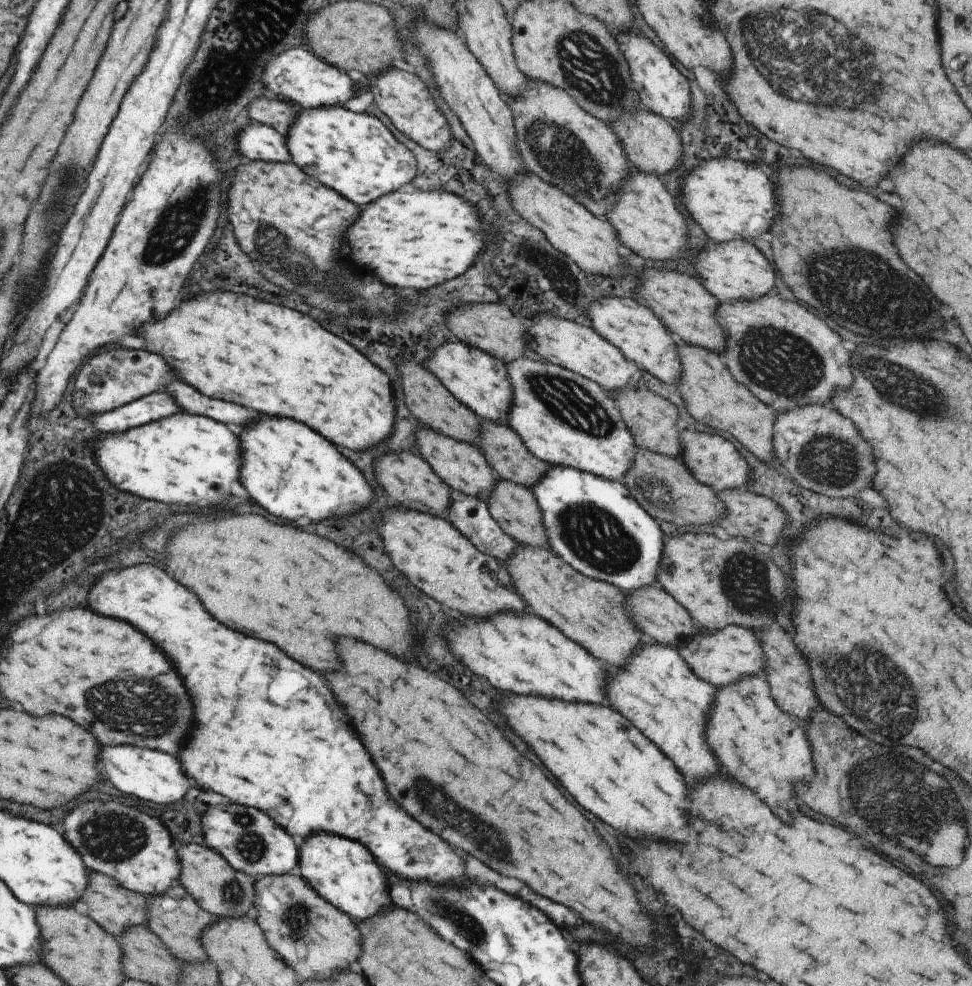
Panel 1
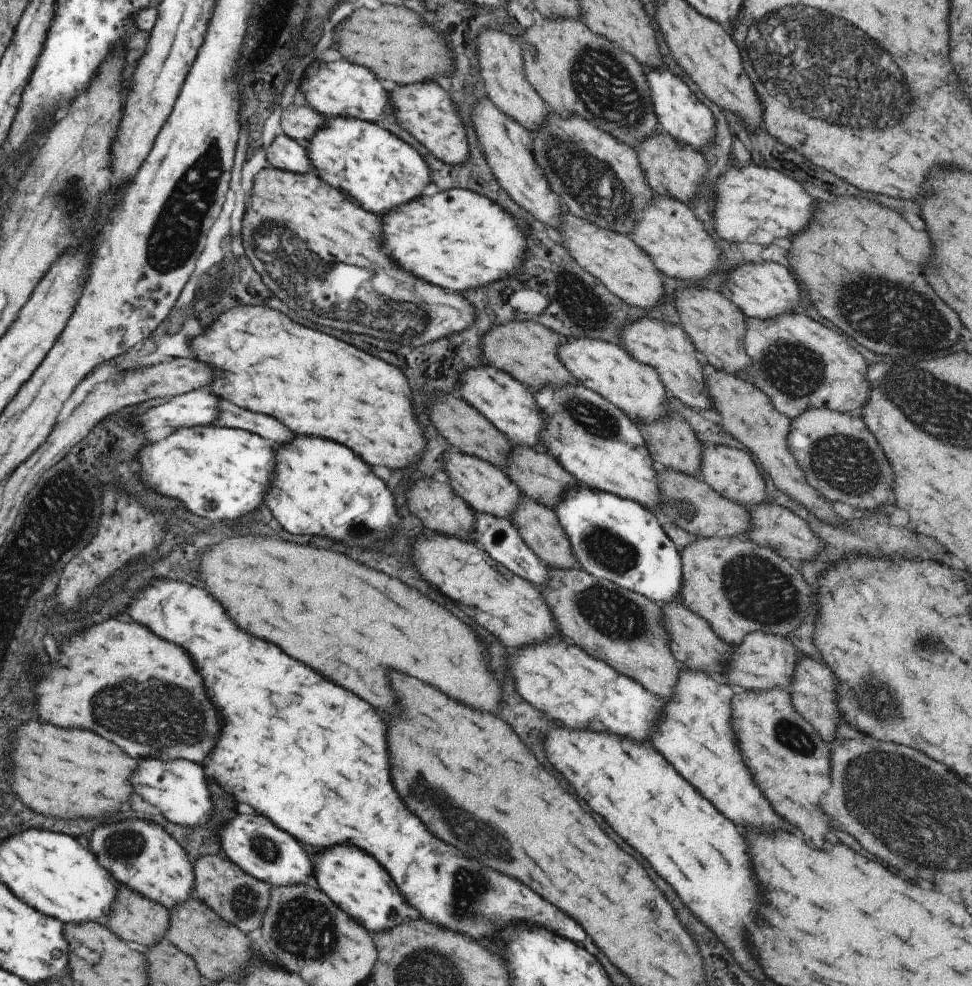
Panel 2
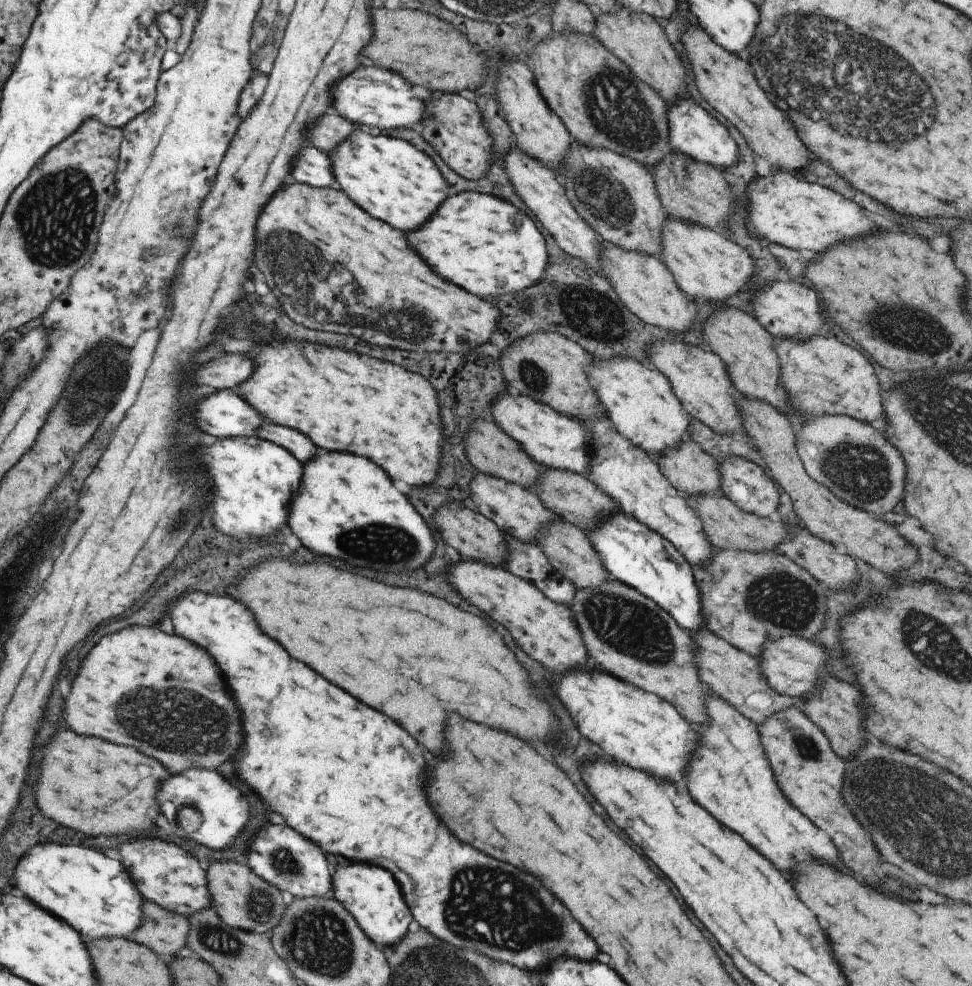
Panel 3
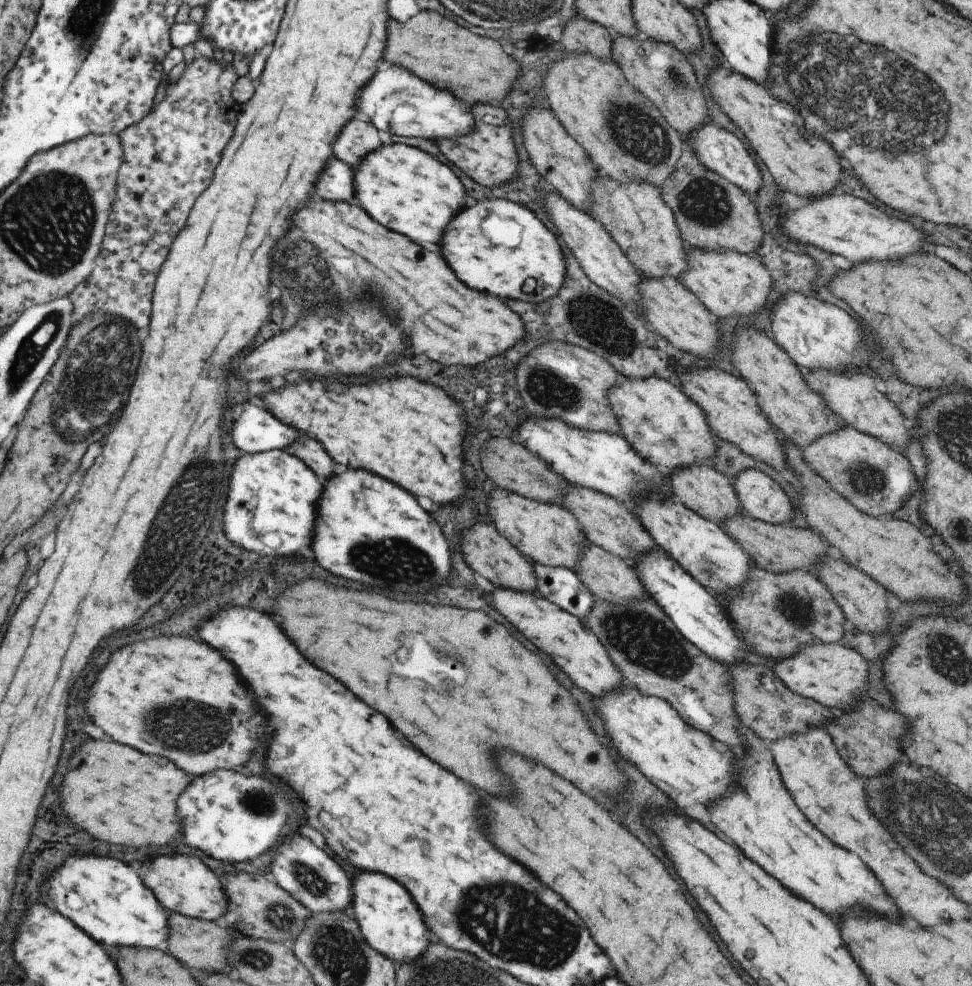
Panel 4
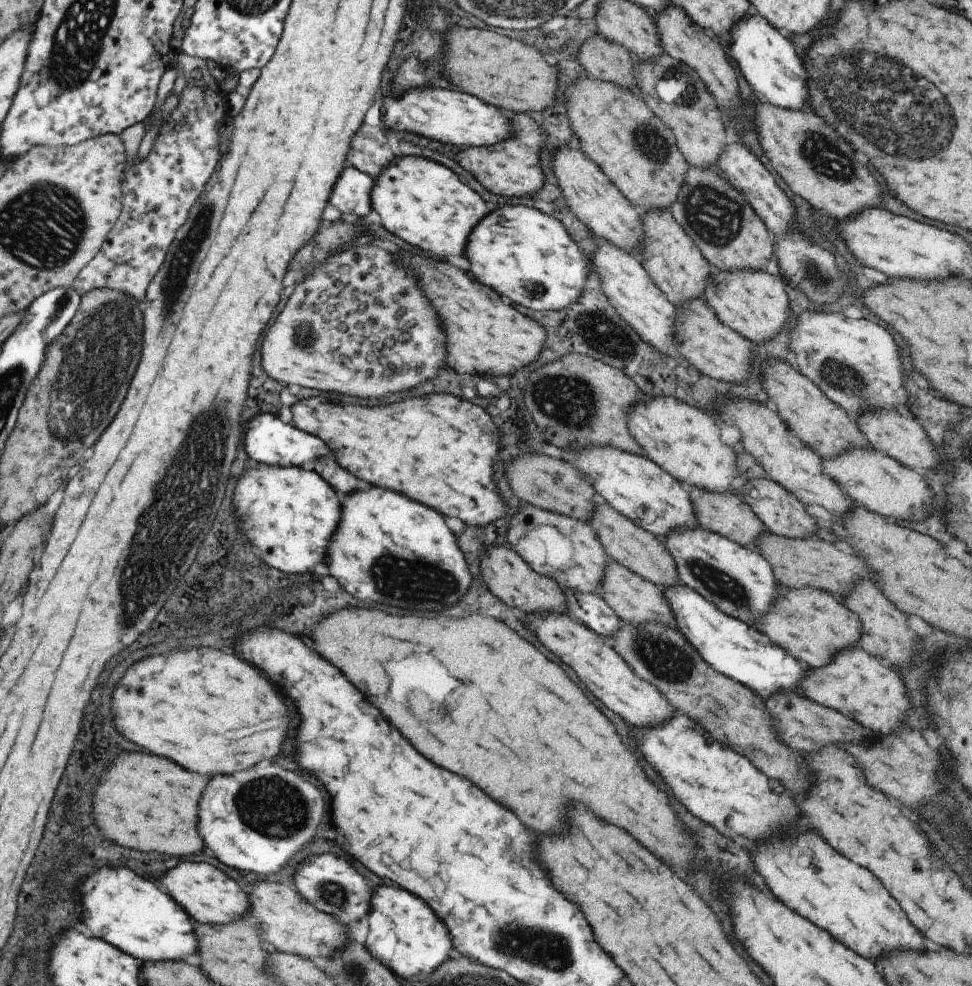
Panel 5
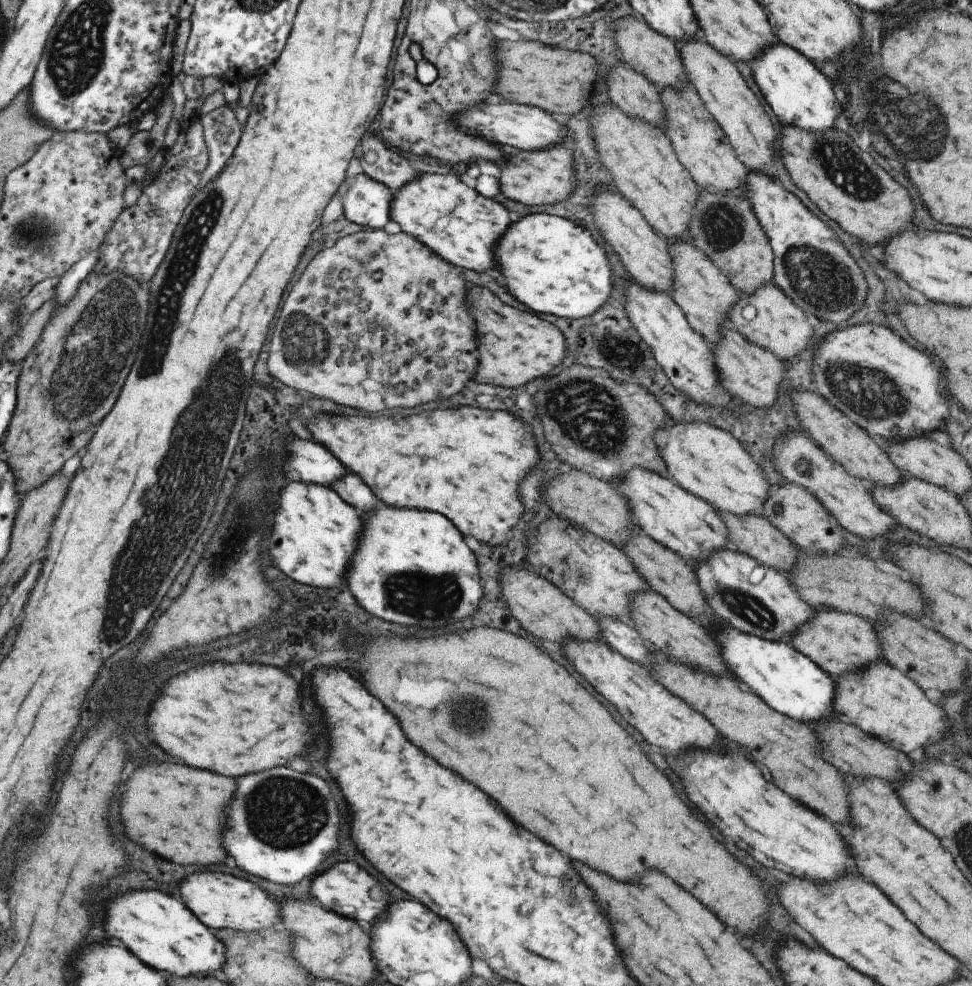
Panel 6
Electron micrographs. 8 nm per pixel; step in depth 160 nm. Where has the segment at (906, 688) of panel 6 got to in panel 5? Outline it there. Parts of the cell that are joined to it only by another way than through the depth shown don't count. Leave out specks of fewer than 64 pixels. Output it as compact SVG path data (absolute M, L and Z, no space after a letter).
M856 645L837 651L825 666L807 670L808 676L800 682L798 690L809 700L840 712L873 735L892 734L896 726L903 724L902 716L909 708L909 702L894 668Z

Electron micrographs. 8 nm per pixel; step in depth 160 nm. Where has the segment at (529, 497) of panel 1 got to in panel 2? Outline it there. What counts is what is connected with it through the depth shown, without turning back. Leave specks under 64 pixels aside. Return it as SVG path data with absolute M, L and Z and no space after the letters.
M521 494L520 501L516 504L516 509L512 512L509 522L516 528L523 542L547 567L569 569L573 566L577 566L577 559L571 552L568 540L564 535L564 530L556 521L556 516L550 508L540 505L533 499Z

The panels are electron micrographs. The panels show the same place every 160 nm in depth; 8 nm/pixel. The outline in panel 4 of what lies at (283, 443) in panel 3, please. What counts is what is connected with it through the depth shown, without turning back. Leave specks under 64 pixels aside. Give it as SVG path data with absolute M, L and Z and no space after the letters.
M299 433L289 446L284 446L282 449L304 462L319 480L325 480L333 474L331 458L315 440L311 440L311 436Z

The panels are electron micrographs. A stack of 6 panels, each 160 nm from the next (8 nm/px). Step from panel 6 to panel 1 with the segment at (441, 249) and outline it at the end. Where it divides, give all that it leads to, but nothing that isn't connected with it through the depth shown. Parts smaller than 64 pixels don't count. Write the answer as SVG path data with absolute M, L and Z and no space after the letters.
M325 105L317 108L310 109L300 109L300 113L294 116L292 123L287 127L281 130L284 143L286 144L287 152L289 153L290 162L293 162L297 168L300 168L306 175L309 175L311 178L317 179L317 182L320 182L323 186L328 186L331 190L337 190L343 198L349 198L351 202L355 202L357 206L361 204L367 204L367 202L373 202L376 198L379 198L381 195L392 193L396 191L399 186L402 184L407 184L413 176L416 168L416 158L409 152L409 149L403 144L400 143L392 134L390 129L388 129L384 124L381 124L381 121L369 113L357 113L352 112L341 105Z

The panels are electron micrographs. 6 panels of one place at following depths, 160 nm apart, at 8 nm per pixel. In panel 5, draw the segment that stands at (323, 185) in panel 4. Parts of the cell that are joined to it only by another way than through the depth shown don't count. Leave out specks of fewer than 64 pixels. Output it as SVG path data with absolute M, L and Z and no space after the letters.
M343 168L329 194L329 204L339 210L342 218L361 220L370 210L373 179L356 168Z

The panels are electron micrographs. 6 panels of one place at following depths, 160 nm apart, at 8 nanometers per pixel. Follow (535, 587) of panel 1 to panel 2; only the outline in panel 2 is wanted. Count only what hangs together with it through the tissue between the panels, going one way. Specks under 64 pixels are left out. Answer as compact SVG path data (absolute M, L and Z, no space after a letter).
M579 566L569 569L547 567L548 581L538 588L540 596L545 601L559 632L573 640L575 646L585 650L589 656L605 660L613 670L625 674L637 681L646 691L662 700L672 697L676 676L682 668L671 654L667 643L667 634L660 623L659 605L636 592L621 588L611 581L600 579Z

